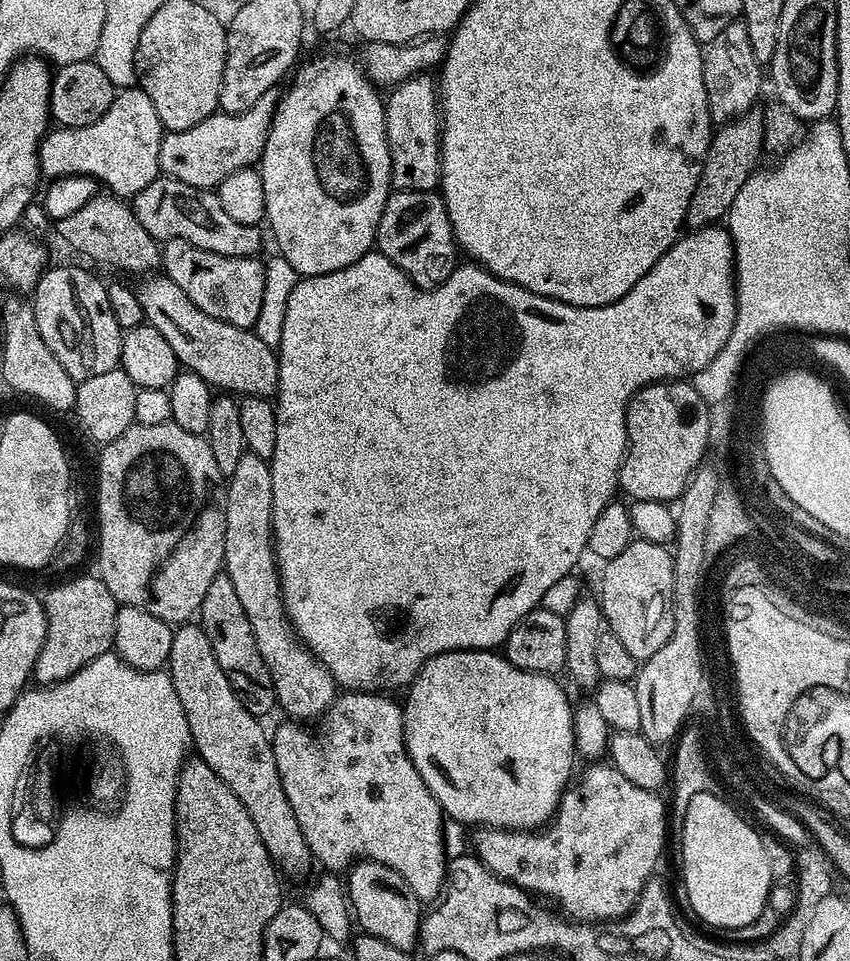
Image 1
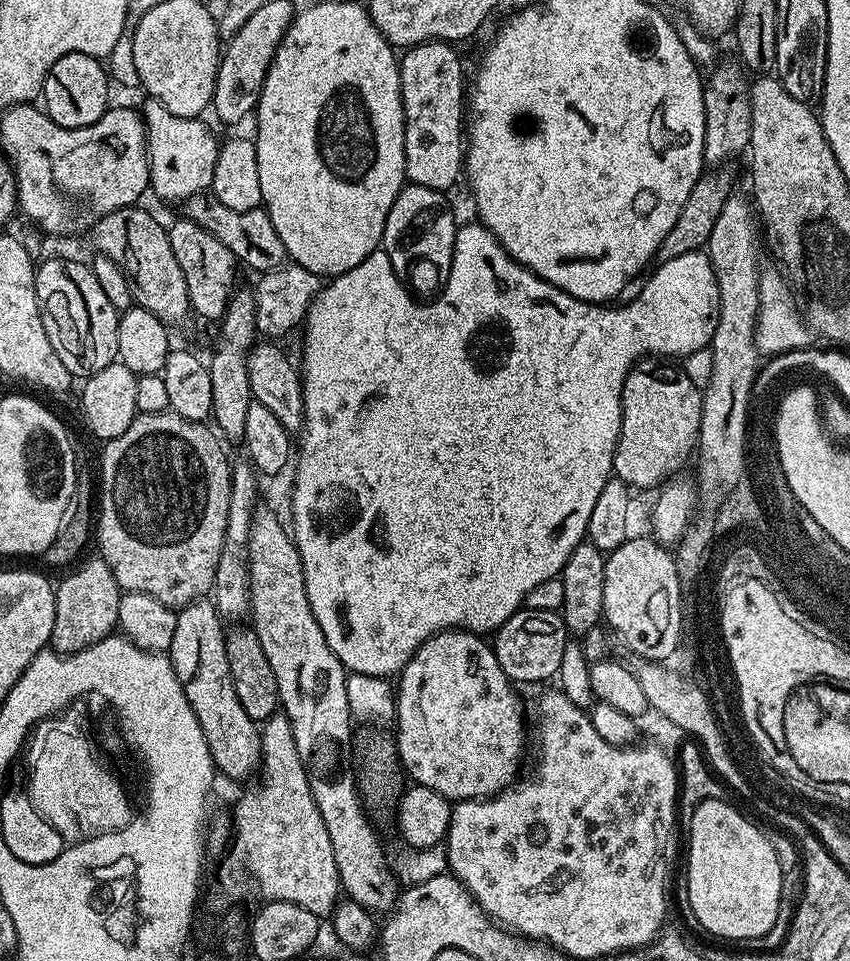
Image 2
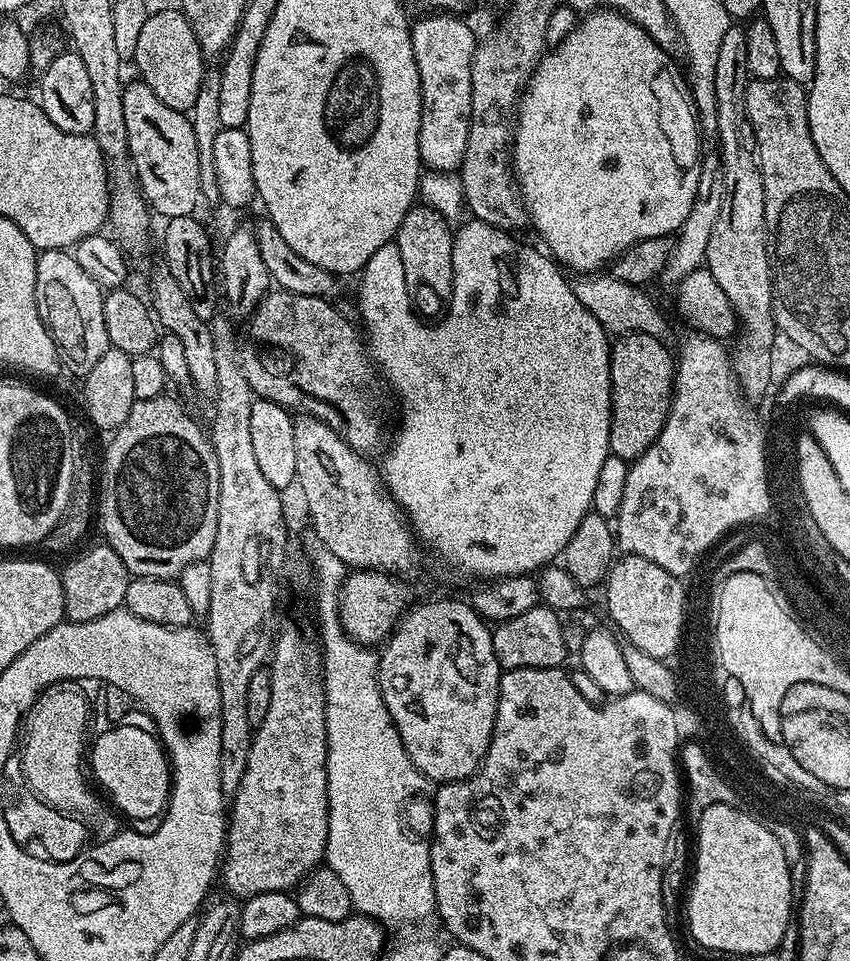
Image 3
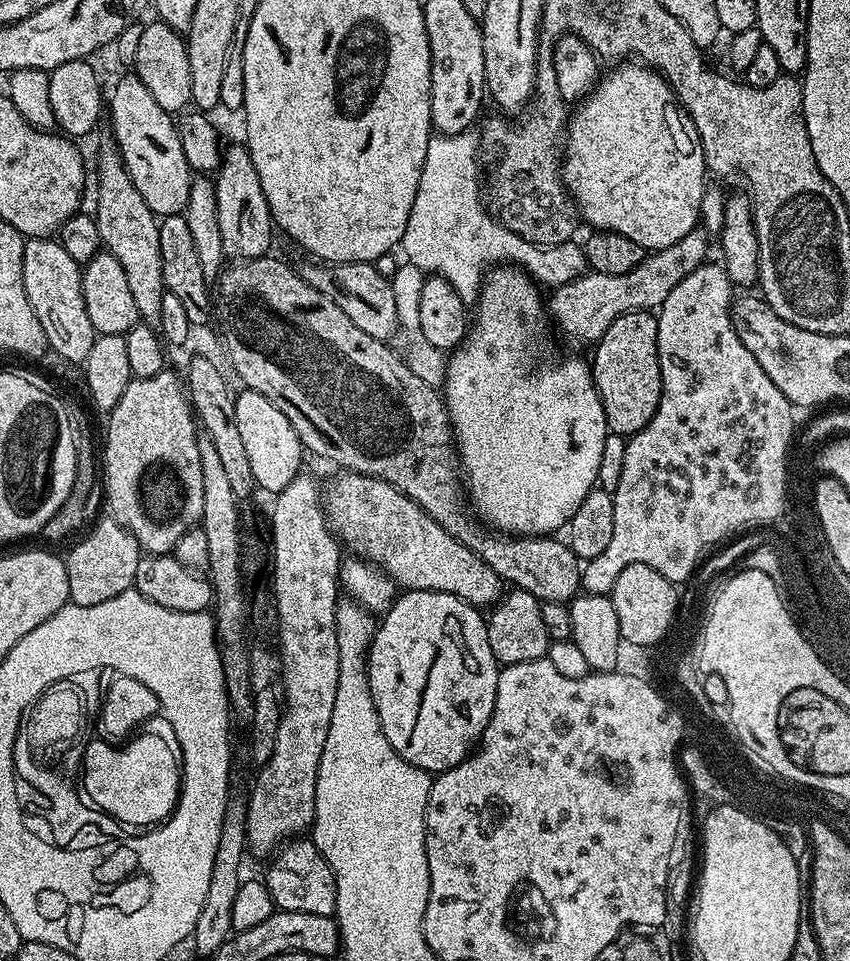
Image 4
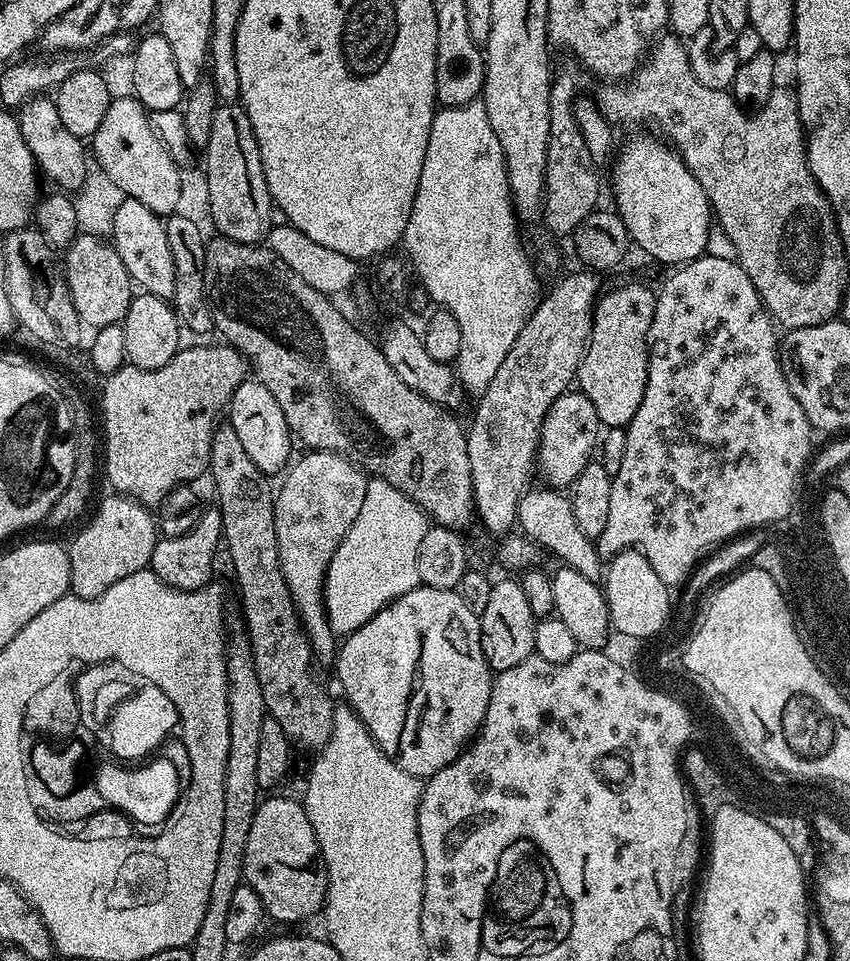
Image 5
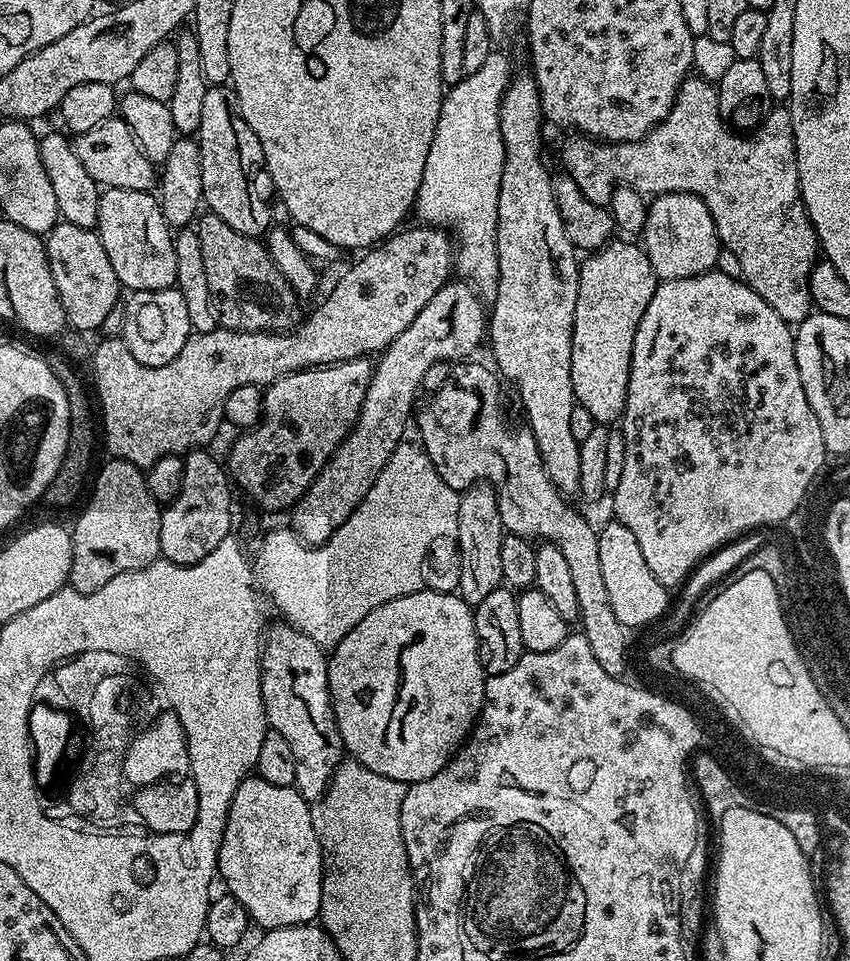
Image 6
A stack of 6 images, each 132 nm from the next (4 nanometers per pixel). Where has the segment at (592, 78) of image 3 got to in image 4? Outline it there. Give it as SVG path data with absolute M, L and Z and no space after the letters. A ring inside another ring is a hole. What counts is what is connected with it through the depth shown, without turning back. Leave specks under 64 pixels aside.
M624 62L621 68L613 70L609 76L601 75L595 88L575 105L570 119L566 125L566 155L562 160L562 175L569 196L572 197L579 215L588 224L593 224L593 229L601 232L617 232L626 238L630 238L638 246L646 250L655 250L674 246L686 234L694 231L700 223L700 207L702 206L702 194L706 169L704 166L704 151L700 141L696 139L693 129L686 123L685 113L682 111L676 96L672 93L670 85L664 81L664 77L658 72L653 72L647 66L641 66L636 62Z

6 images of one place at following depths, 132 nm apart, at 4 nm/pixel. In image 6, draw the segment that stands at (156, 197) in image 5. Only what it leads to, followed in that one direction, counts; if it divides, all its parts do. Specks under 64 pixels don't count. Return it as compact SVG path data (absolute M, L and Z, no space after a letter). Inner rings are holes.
M113 118L102 122L94 126L94 130L77 135L71 143L82 166L99 186L139 192L152 192L157 187L157 169L148 161L124 120Z

